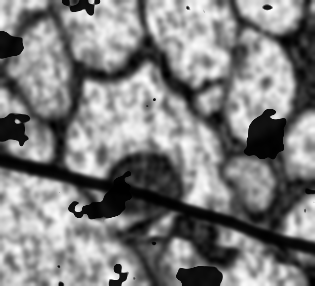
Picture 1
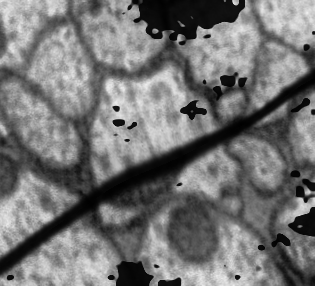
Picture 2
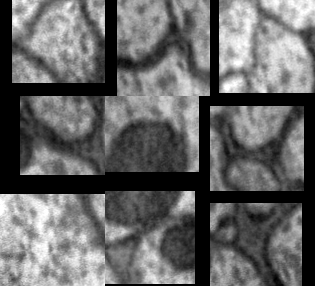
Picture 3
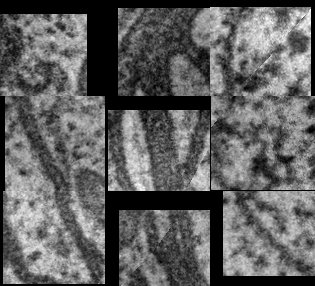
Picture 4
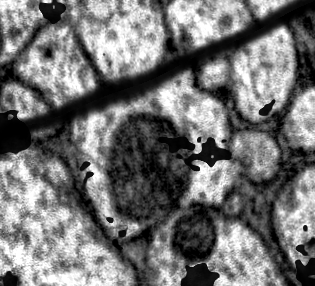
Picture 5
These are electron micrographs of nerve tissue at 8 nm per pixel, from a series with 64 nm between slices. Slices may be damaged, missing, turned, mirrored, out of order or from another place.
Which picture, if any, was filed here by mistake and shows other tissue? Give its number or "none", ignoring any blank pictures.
4

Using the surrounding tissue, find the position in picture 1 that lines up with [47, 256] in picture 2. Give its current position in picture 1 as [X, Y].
[71, 265]

